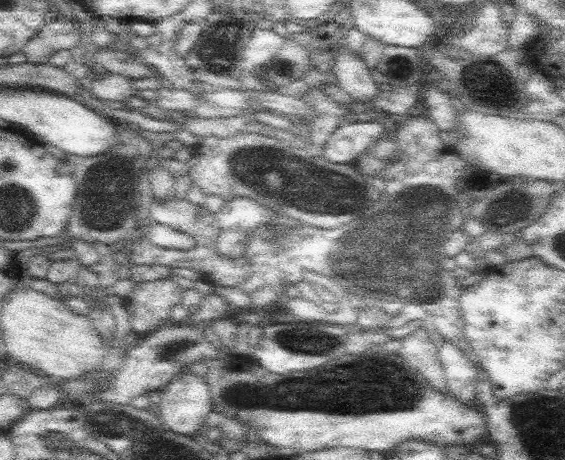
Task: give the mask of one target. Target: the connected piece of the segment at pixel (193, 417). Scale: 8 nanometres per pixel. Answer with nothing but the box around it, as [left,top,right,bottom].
[156,369,212,437]

